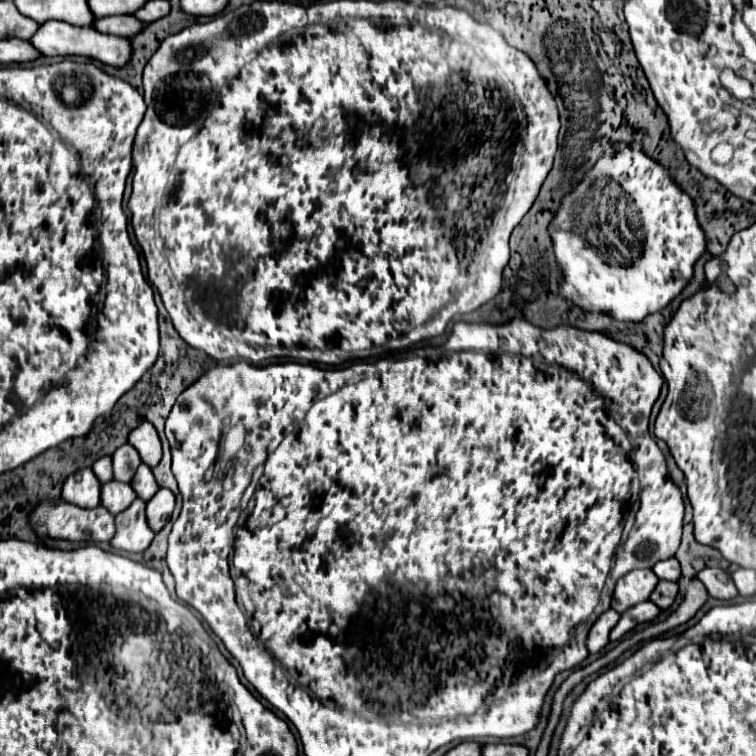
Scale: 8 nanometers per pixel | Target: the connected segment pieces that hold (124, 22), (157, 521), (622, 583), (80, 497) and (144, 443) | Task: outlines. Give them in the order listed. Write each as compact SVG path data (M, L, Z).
M104 16L104 18L96 18L92 28L104 34L114 34L114 36L134 36L134 32L138 32L138 28L142 28L144 22L134 20L134 16Z
M160 488L152 500L146 504L146 518L154 532L162 530L174 510L174 494L168 488Z
M632 570L624 574L614 588L612 594L612 608L616 612L624 612L626 608L646 600L654 586L658 584L658 578L652 570Z
M82 468L70 474L62 486L62 498L82 508L94 508L100 504L100 482L92 468Z
M142 422L138 428L134 428L128 436L128 442L138 450L140 458L144 464L154 468L160 458L162 458L162 448L160 448L160 438L156 428L150 422Z

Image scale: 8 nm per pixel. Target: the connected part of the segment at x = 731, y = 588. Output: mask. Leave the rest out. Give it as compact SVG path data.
M704 568L702 572L698 572L696 576L708 590L708 594L712 598L720 598L720 600L732 600L738 592L736 586L730 578L730 574L722 568Z

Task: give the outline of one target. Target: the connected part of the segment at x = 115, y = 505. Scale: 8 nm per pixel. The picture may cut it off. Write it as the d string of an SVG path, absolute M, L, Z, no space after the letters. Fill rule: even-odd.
M110 480L110 482L102 484L102 504L104 504L114 516L116 516L118 512L122 512L122 508L128 508L134 498L136 498L136 492L134 492L132 486L126 484L126 482Z

